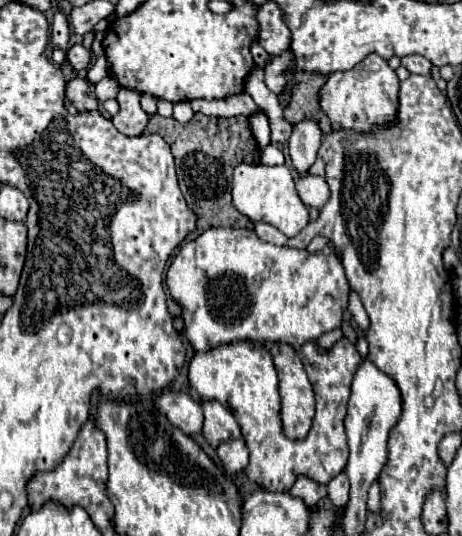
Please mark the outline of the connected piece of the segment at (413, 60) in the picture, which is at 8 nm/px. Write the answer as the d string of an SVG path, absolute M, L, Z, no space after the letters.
M411 54L411 56L403 56L401 58L401 64L411 72L411 74L429 74L429 68L431 68L431 62L423 56L417 56L417 54Z

